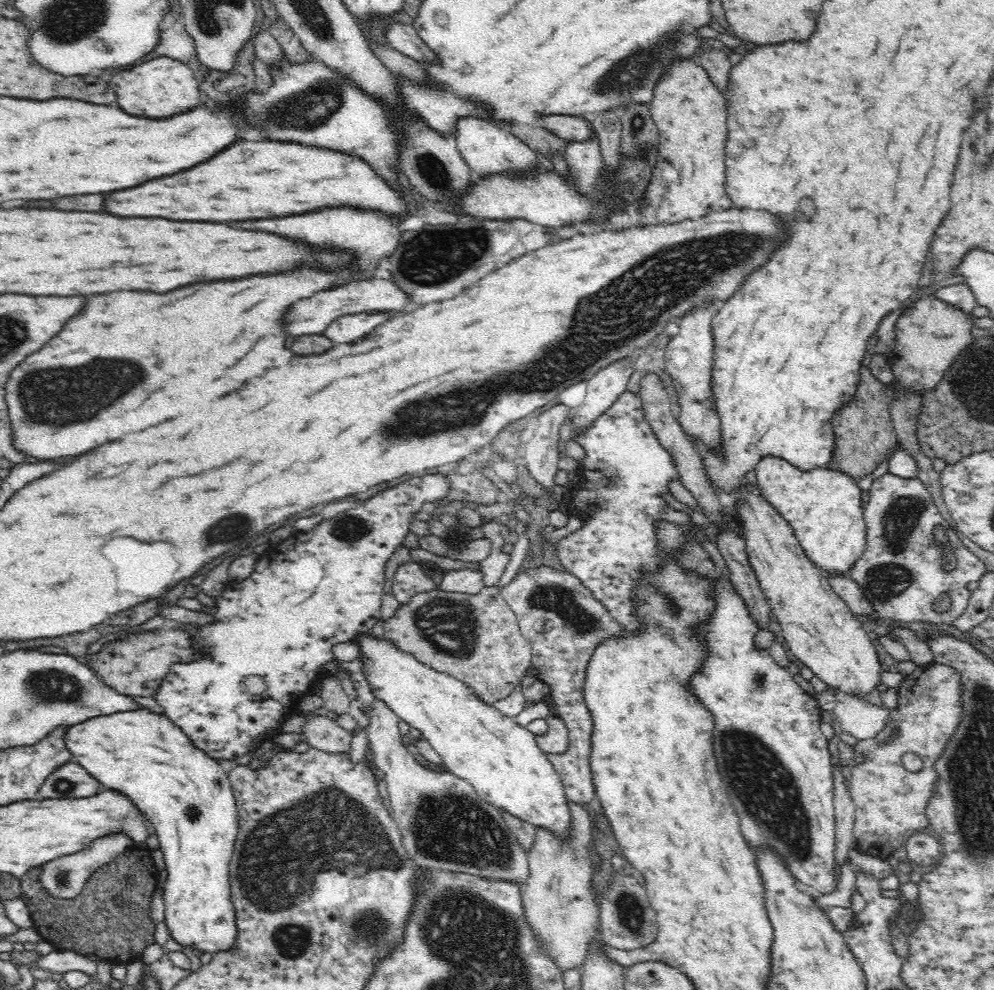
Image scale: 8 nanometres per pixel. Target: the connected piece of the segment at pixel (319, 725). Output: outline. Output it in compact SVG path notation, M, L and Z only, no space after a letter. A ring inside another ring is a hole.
M308 715L301 733L307 747L314 747L330 754L349 753L352 748L354 735L329 717Z

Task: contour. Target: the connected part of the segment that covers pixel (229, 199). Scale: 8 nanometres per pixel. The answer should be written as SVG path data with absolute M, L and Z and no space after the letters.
M238 142L228 145L214 158L192 166L190 170L156 177L133 187L134 190L106 196L106 208L118 216L166 216L166 220L270 220L270 216L296 216L298 212L316 212L332 206L358 206L382 210L386 214L406 212L408 204L384 184L368 164L334 154L310 150L303 144L272 144L272 142Z

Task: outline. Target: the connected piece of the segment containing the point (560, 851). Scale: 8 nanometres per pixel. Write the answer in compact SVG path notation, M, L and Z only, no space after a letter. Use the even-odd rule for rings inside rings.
M570 802L572 824L566 838L557 838L546 827L538 827L536 842L528 851L530 876L520 885L527 916L541 937L546 953L552 953L561 968L576 968L586 963L592 938L601 932L601 916L593 896L595 869L590 860L593 818L580 804Z

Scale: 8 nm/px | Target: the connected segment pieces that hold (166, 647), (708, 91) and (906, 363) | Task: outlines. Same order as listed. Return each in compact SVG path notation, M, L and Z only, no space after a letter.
M144 632L132 634L124 640L106 644L102 652L88 656L87 665L98 675L98 678L112 690L124 696L134 698L154 698L160 682L172 672L172 664L190 664L198 662L198 648L192 642L190 632Z
M682 60L682 62L676 62L672 66L672 76L668 80L664 80L658 90L656 90L656 104L654 104L654 110L652 110L652 116L658 124L658 131L660 131L660 154L658 154L658 166L652 170L652 182L650 182L650 188L646 192L646 198L643 198L643 203L639 206L639 216L638 222L640 226L650 226L650 225L674 225L675 222L684 222L683 220L698 221L702 220L702 216L708 216L715 209L729 209L730 207L738 207L734 205L730 193L728 193L728 167L726 167L725 150L723 146L727 140L727 126L726 126L726 108L722 108L722 94L720 90L714 86L714 82L708 78L708 74L698 68L696 64L692 64L691 60Z
M922 298L920 302L916 302L914 312L910 312L900 324L898 324L898 356L894 358L894 370L898 376L898 382L916 390L929 391L942 382L944 374L950 370L950 366L956 362L956 358L960 353L973 341L972 340L972 324L968 318L966 311L962 311L956 305L946 304L942 300L934 300L934 298Z

